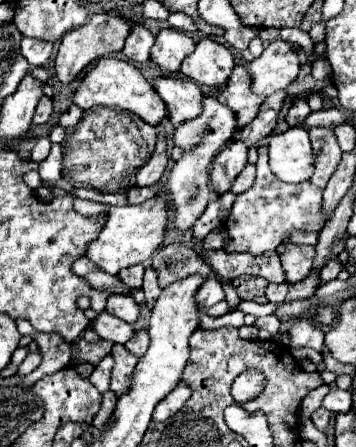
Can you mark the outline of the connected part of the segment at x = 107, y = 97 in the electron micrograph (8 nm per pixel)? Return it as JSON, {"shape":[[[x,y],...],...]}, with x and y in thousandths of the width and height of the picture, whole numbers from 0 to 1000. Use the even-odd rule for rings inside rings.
{"shape":[[[287,130],[225,183],[225,192],[208,206],[208,233],[219,233],[230,246],[253,246],[258,237],[331,237],[343,246],[360,246],[416,277],[438,282],[466,264],[466,237],[449,224],[444,206],[427,197],[427,188],[393,166],[393,157],[348,134],[331,130]]]}

